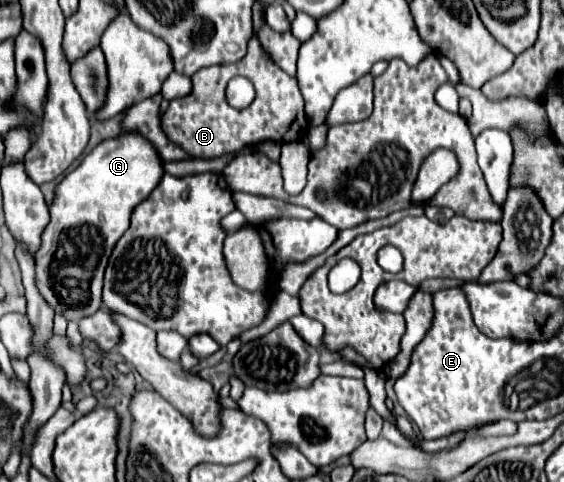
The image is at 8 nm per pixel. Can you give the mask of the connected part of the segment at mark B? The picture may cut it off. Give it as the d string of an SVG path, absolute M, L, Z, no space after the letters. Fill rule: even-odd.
M256 37L250 39L244 59L232 65L214 65L200 69L192 77L192 83L192 93L188 97L170 101L168 111L162 115L162 129L168 139L180 145L192 157L214 159L222 155L236 155L246 145L258 145L264 141L290 143L300 141L306 133L308 119L296 79L280 71L268 59ZM236 75L246 77L256 89L256 99L246 109L234 109L226 101L226 85Z

